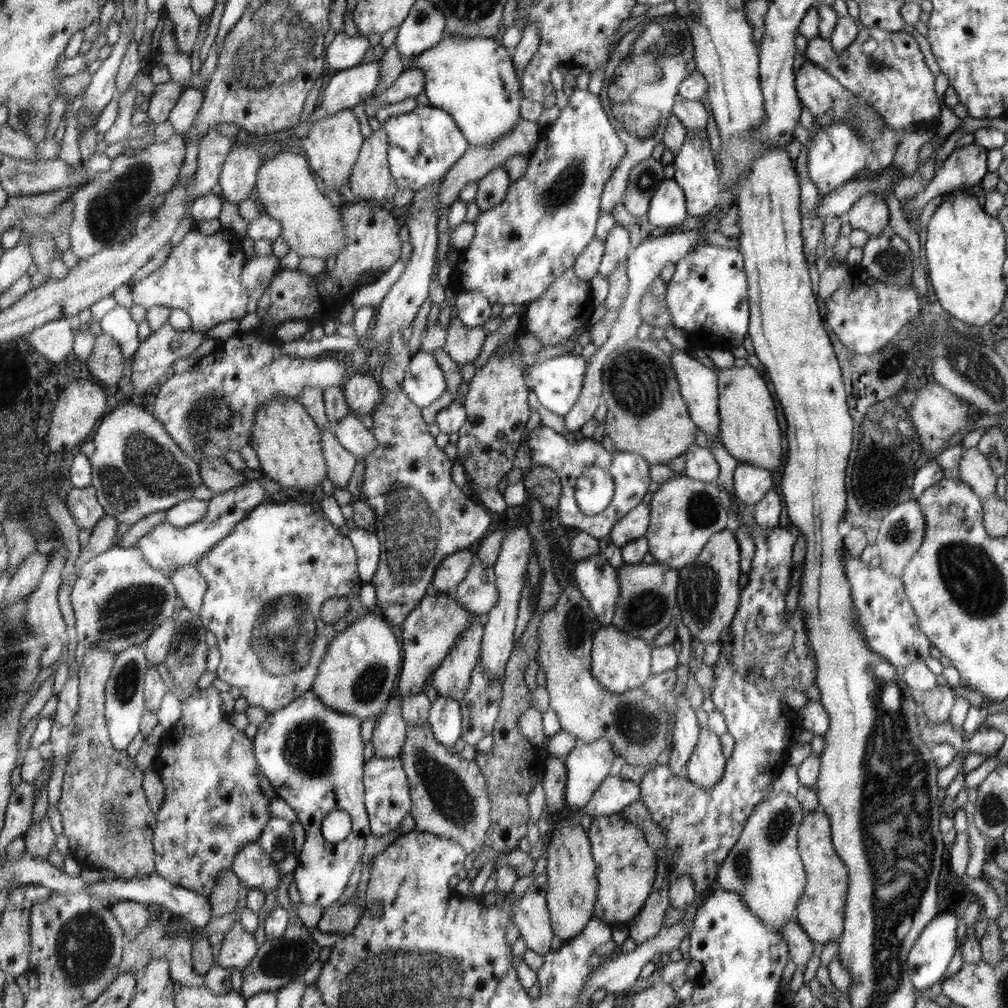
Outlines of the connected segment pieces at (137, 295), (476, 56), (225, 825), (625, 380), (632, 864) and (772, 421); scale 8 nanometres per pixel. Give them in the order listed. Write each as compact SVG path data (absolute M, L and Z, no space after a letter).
M193 229L185 235L171 252L164 265L158 267L150 276L146 276L140 282L132 284L131 293L133 303L149 309L153 306L166 306L166 308L179 308L188 313L191 320L191 329L195 336L205 336L206 331L230 320L240 320L246 316L249 301L246 285L242 282L242 269L250 260L246 256L246 246L242 245L242 234L234 233L234 230L221 229L215 234L202 234L202 230Z
M445 36L434 48L407 58L404 68L420 69L424 73L424 94L428 97L430 106L453 116L458 129L468 139L469 146L493 144L499 138L506 137L520 121L520 90L523 86L520 86L517 69L513 67L513 58L510 58L508 50L498 44L496 39Z
M212 686L205 689L198 688L194 694L181 701L181 717L170 730L163 734L157 756L162 770L156 771L165 786L165 799L158 812L158 824L153 838L154 850L157 851L158 874L162 875L162 878L165 878L168 882L173 883L174 886L186 888L206 896L212 892L216 879L222 874L222 871L232 869L234 857L241 852L241 848L248 845L249 842L260 840L260 836L272 816L269 809L269 798L264 796L260 788L260 767L257 763L257 753L254 751L254 738L250 738L250 734L246 734L245 729L242 730L234 726L234 722L230 721L231 713L230 710L226 710L226 702L222 701L222 697L222 693Z
M633 336L611 352L602 369L607 406L605 433L619 451L641 455L650 465L667 465L684 454L696 438L689 405L681 395L672 358L652 339Z
M621 812L610 816L592 816L588 834L598 881L593 918L611 927L628 926L629 922L638 916L652 892L658 851L646 840L644 830L629 822Z
M750 365L720 369L717 372L720 385L720 433L724 448L736 461L746 462L770 472L780 468L782 462L782 430L776 420L774 398L766 380Z

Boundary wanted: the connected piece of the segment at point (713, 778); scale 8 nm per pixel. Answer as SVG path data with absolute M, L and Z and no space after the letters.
M709 727L707 730L701 729L699 731L699 739L695 746L692 757L686 765L686 777L690 782L698 785L701 788L712 788L722 778L725 771L726 756L722 753L722 747L720 746L720 739L714 731Z

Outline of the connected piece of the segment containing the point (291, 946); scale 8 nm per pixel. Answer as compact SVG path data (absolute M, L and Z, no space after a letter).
M300 919L288 923L284 935L274 940L266 940L253 958L252 964L240 970L242 976L242 988L240 994L248 1001L258 993L277 992L284 989L290 982L294 982L298 976L302 976L311 965L318 961L320 946L311 937L312 928L308 927Z

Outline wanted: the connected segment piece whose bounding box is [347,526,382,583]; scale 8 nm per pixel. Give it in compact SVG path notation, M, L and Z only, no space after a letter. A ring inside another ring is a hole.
M350 526L347 532L358 554L358 576L362 582L370 583L382 553L380 540L373 532L354 526Z

